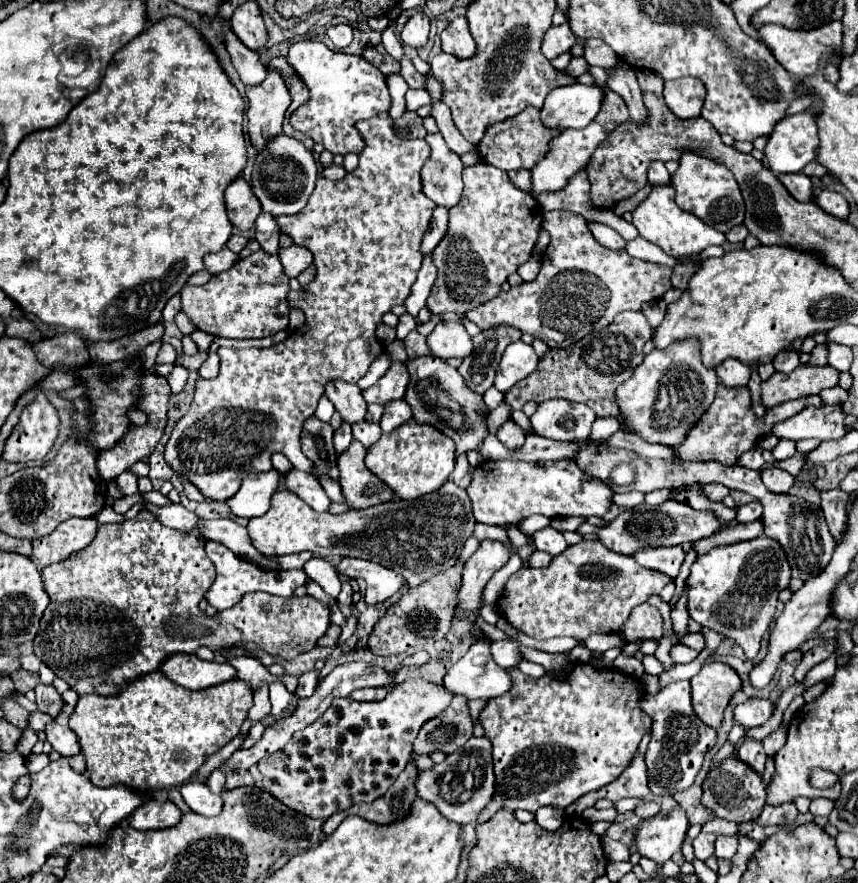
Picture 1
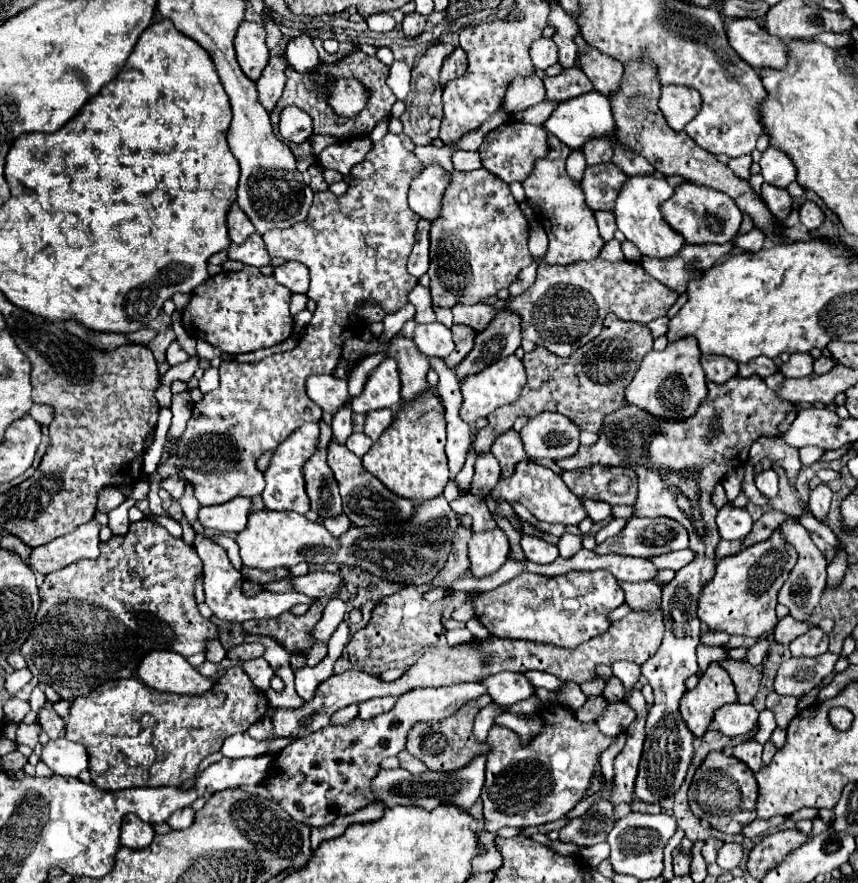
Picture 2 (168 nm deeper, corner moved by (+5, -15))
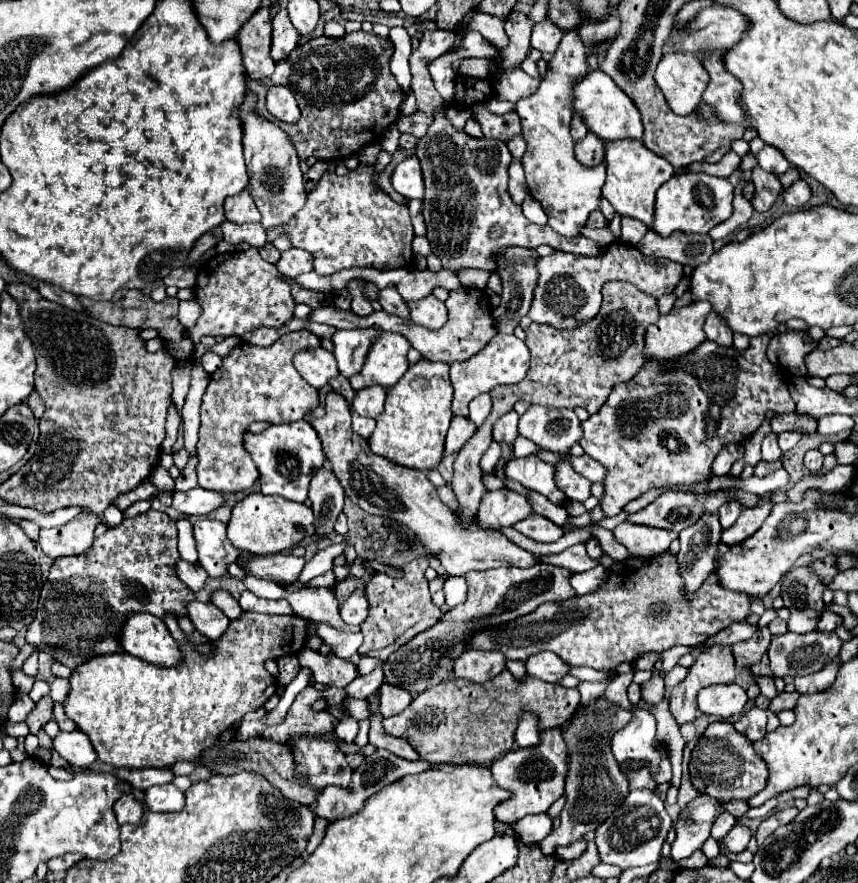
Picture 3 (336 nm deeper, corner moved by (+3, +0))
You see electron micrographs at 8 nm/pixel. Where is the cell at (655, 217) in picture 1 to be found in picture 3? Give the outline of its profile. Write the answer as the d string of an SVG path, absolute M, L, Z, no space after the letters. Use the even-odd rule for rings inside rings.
M609 141L605 163L607 181L603 185L603 197L621 217L639 219L651 229L655 221L655 191L675 175L673 165L649 151L641 141Z

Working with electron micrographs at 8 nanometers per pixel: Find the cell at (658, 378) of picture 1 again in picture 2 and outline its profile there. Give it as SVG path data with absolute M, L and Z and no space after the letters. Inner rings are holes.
M693 336L675 340L675 342L667 344L667 348L661 352L657 352L657 350L647 352L647 356L643 356L643 360L641 360L641 366L639 366L635 378L631 380L631 384L625 390L627 402L635 404L659 418L675 420L675 414L677 414L677 420L685 420L685 418L693 416L697 412L701 400L707 396L707 386L705 386L707 378L701 368L699 356L701 356L701 352L699 352L699 346L695 344Z

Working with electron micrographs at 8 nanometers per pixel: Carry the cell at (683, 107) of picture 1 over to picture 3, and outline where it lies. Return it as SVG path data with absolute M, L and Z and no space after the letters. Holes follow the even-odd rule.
M665 51L657 65L655 81L675 115L689 115L707 89L709 75L701 61L691 53Z

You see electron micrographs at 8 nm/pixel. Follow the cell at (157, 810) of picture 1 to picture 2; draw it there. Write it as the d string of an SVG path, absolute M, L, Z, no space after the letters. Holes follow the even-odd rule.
M127 816L127 820L123 820L119 842L127 848L145 848L147 844L151 844L153 836L155 832L151 824L139 820L137 816Z

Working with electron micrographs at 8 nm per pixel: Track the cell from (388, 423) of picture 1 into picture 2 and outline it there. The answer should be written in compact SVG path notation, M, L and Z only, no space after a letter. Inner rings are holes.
M381 408L379 412L367 412L363 432L375 442L391 422L393 422L393 412L389 408Z

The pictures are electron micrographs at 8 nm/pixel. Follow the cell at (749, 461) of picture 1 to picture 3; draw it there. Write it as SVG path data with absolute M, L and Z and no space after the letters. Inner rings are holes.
M779 433L779 435L777 435L777 443L779 443L779 447L781 447L783 451L793 449L799 439L801 439L799 433Z

